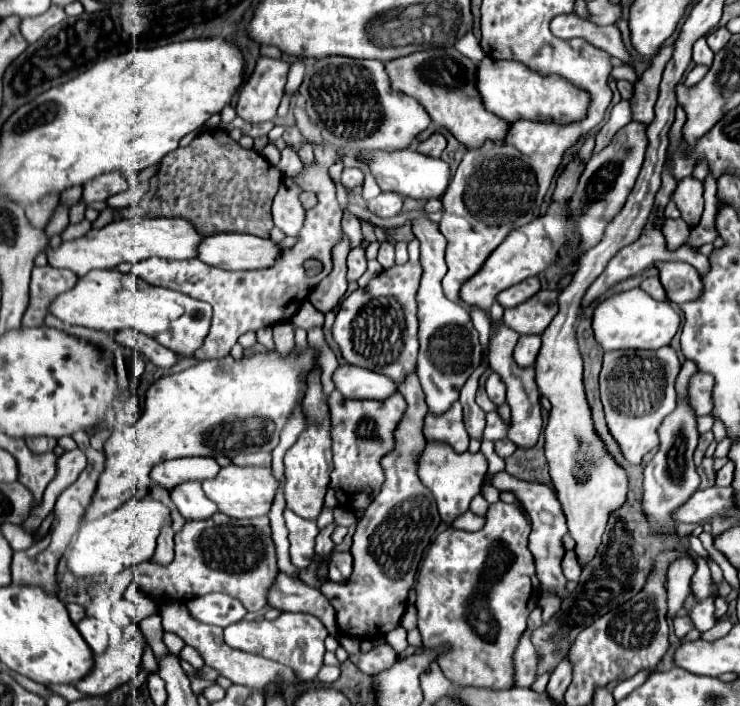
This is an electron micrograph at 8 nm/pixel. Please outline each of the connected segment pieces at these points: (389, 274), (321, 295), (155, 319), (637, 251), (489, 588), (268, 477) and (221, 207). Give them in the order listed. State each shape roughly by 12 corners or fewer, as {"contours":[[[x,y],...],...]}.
{"contours":[[[419,240],[341,302],[349,364],[397,384],[415,372]],[[349,236],[331,250],[333,270],[311,292],[309,302],[327,312],[347,290]],[[91,270],[51,314],[109,336],[133,328],[179,356],[213,310],[135,274]],[[663,168],[643,234],[609,260],[583,308],[657,260],[673,260],[661,232],[677,178]],[[515,504],[449,526],[417,578],[455,686],[509,690],[541,598]],[[225,466],[203,492],[231,518],[271,510],[271,468]],[[225,130],[163,158],[145,216],[269,238],[281,174]]]}

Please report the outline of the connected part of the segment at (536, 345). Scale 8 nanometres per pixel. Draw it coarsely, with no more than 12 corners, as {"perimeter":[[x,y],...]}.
{"perimeter":[[521,336],[513,350],[519,368],[535,366],[541,336]]}

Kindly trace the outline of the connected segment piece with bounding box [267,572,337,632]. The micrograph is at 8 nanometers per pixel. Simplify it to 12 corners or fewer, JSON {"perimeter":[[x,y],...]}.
{"perimeter":[[281,572],[267,602],[283,612],[309,612],[337,632],[335,610],[319,588]]}

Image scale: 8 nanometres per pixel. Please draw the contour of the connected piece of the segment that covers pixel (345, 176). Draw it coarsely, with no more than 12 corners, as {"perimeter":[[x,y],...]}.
{"perimeter":[[343,168],[341,184],[355,188],[363,184],[359,168]]}

